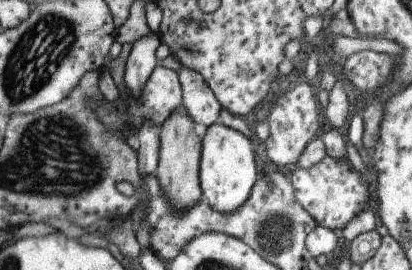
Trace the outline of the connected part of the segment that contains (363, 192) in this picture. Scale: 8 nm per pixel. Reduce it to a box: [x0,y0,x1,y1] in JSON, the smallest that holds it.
[288,154,370,232]

